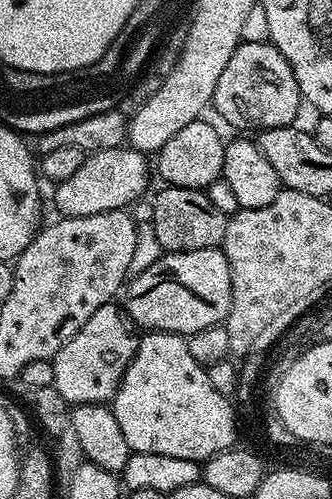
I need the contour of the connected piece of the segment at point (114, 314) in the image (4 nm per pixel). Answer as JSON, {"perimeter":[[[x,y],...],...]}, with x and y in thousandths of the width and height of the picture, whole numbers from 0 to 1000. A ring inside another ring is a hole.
{"perimeter":[[[361,609],[298,615],[190,695],[160,713],[166,760],[157,774],[199,802],[205,814],[310,812],[337,806],[358,768],[413,701],[416,669],[401,669],[392,645],[370,633]]]}

